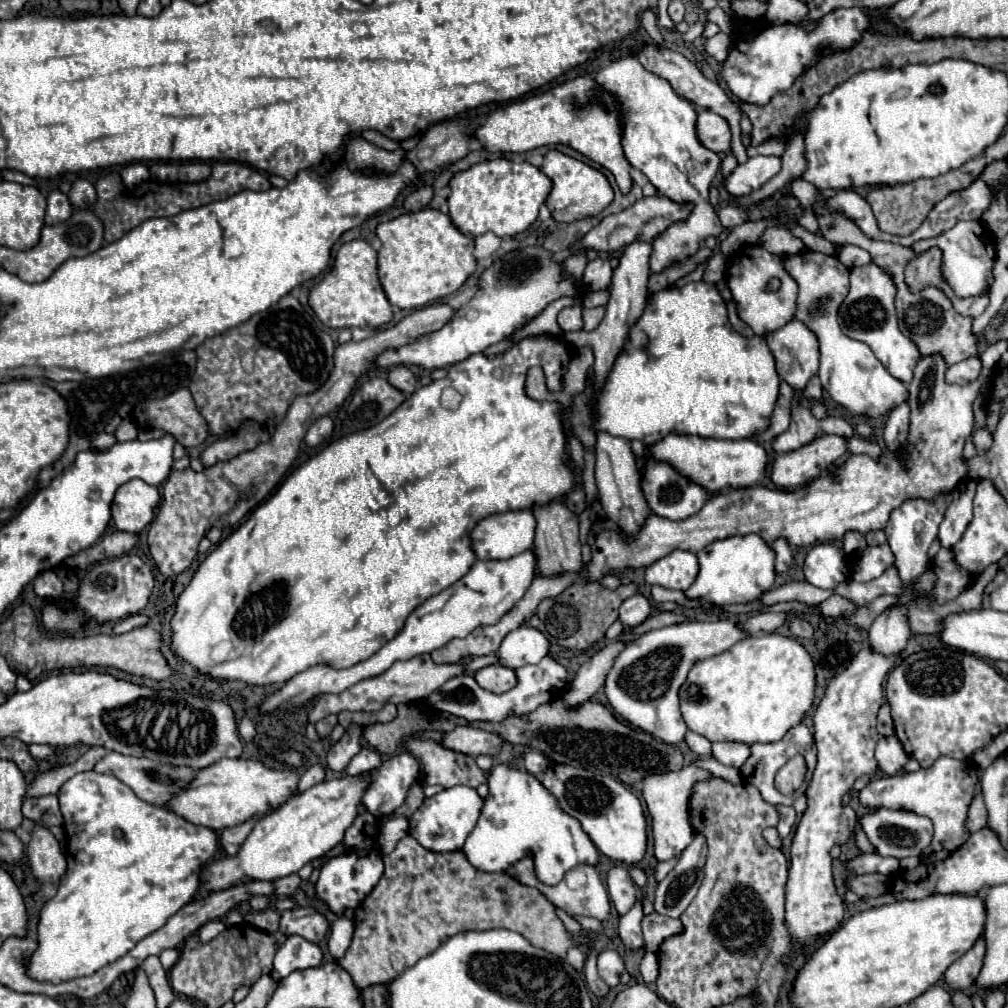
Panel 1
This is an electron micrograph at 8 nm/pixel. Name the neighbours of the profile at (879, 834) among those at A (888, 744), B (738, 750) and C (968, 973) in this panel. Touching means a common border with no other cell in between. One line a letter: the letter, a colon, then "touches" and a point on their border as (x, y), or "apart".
A: apart
B: apart
C: apart

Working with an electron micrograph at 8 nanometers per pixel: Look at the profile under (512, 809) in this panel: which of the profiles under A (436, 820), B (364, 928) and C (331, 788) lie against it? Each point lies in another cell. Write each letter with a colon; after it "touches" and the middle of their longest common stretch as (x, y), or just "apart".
A: touches (475, 825)
B: touches (479, 869)
C: apart

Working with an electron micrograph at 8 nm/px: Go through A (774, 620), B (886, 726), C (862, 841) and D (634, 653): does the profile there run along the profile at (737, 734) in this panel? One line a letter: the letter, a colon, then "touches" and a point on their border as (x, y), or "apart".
A: touches (760, 633)
B: apart
C: apart
D: touches (689, 671)

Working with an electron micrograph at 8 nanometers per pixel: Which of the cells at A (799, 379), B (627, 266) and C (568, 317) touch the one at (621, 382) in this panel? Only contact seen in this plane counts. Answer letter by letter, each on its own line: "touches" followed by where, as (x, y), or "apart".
A: touches (773, 358)
B: touches (624, 346)
C: apart

